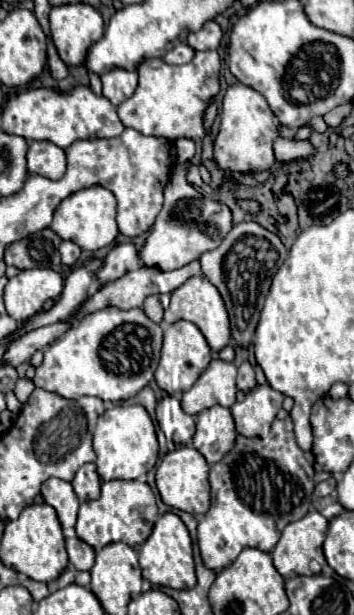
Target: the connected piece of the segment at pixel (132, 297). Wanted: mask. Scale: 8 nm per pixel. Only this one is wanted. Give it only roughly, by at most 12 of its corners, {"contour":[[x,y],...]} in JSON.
{"contour":[[200,263],[163,272],[142,265],[84,301],[86,313],[114,305],[142,307],[148,295],[172,293]]}

